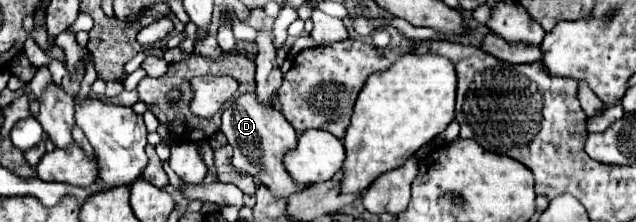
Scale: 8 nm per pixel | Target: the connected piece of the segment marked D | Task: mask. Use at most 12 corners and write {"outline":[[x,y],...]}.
{"outline":[[243,93],[223,111],[235,169],[287,199],[297,131]]}

